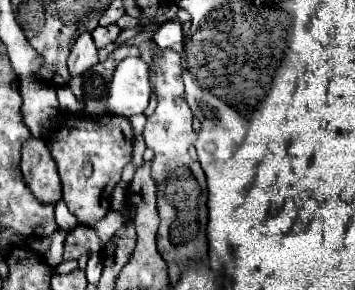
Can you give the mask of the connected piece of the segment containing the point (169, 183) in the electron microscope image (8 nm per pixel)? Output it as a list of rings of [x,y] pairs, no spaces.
[[[148,40],[140,58],[148,64],[150,86],[158,98],[158,106],[154,116],[146,122],[144,140],[146,146],[154,150],[152,160],[152,178],[158,188],[158,212],[160,212],[160,228],[158,228],[158,252],[166,258],[166,262],[184,264],[186,260],[198,260],[208,254],[208,190],[206,176],[196,160],[190,158],[188,148],[194,144],[196,134],[192,130],[192,112],[184,98],[182,84],[182,66],[180,56],[172,48],[158,48],[154,40]]]

